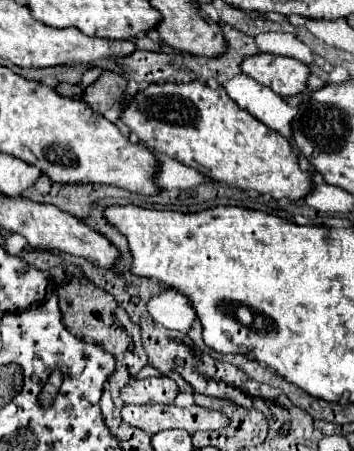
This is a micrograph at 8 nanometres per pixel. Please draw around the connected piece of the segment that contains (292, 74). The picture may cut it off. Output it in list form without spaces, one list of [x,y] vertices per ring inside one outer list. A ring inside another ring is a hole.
[[[256,54],[246,58],[242,62],[242,72],[266,84],[282,98],[300,94],[310,78],[310,68],[304,62],[278,54]]]

